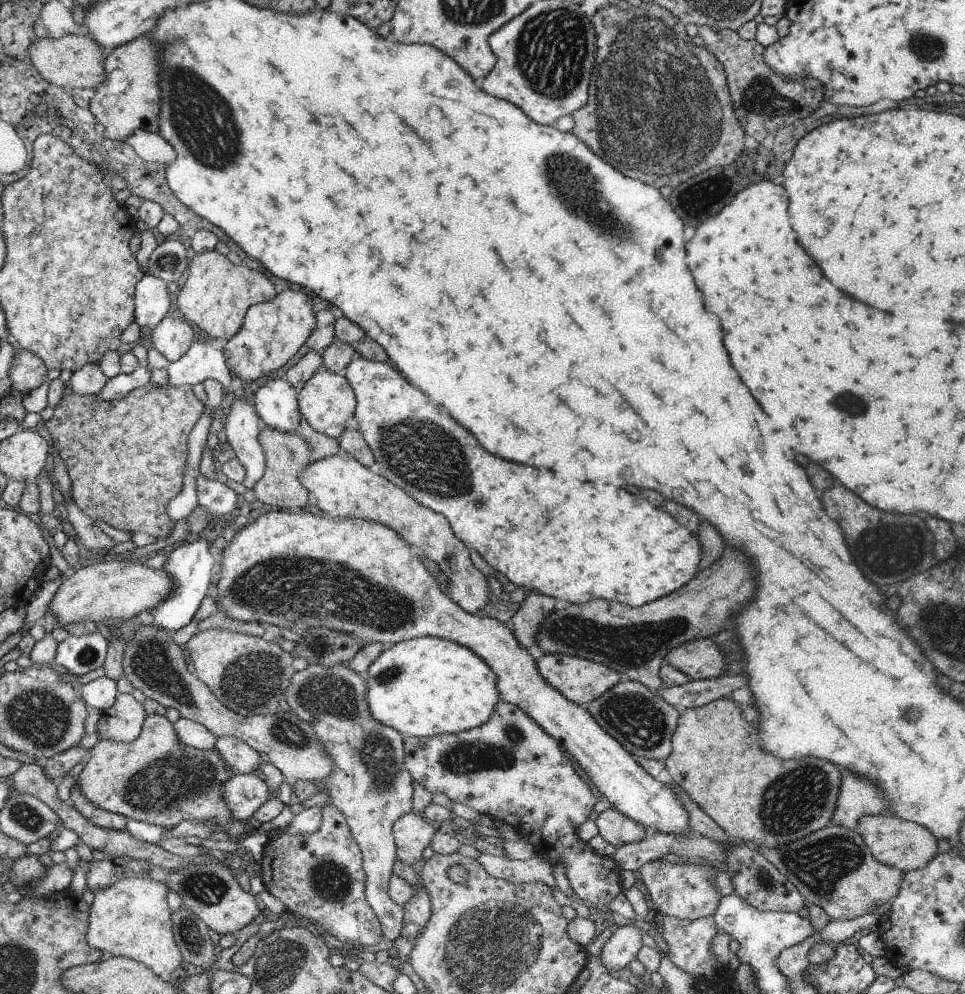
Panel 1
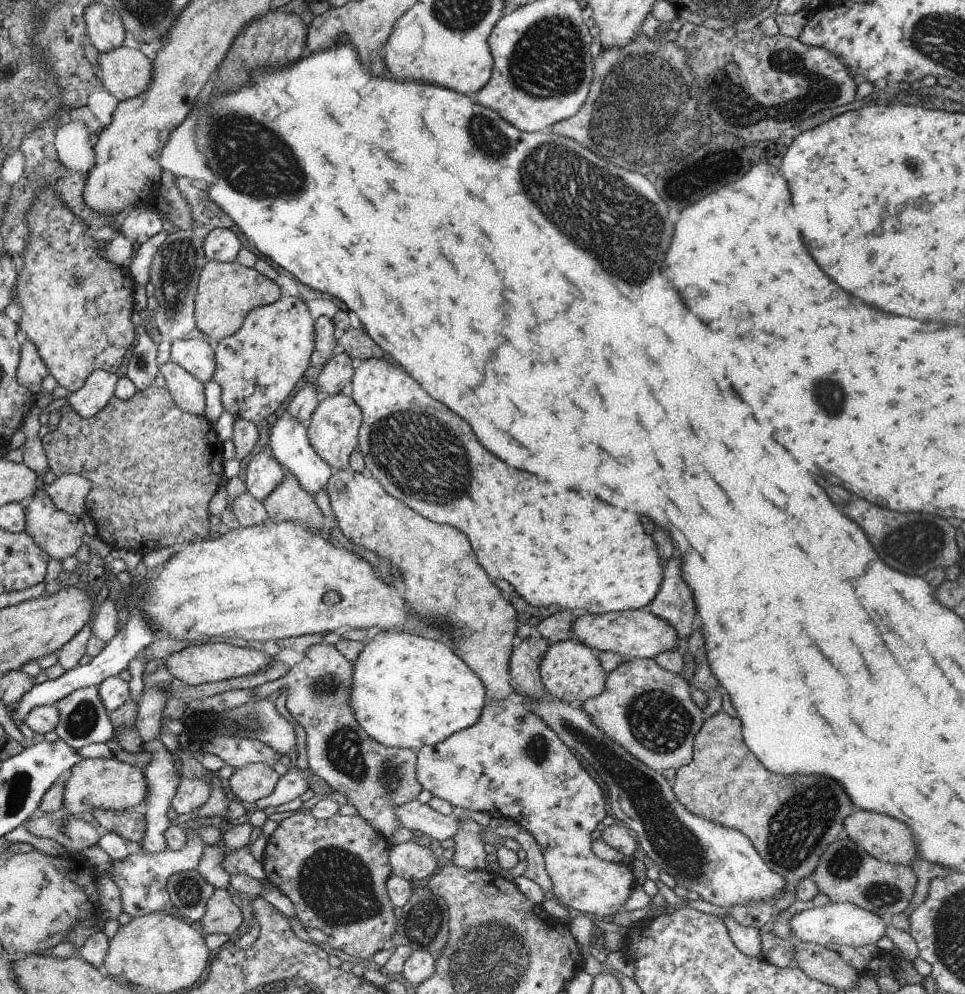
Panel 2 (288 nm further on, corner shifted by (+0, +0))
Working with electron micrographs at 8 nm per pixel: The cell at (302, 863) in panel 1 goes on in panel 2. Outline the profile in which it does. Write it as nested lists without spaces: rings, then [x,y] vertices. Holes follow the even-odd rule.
[[[297,812],[277,824],[263,848],[261,866],[265,880],[277,888],[293,906],[293,916],[305,930],[317,930],[331,948],[341,950],[353,958],[371,960],[375,952],[391,940],[395,928],[395,908],[389,904],[385,882],[391,876],[389,844],[379,838],[357,816],[331,816],[327,820],[313,820],[307,812]]]

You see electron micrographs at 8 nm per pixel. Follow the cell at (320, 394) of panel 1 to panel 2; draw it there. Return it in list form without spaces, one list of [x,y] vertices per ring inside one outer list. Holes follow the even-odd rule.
[[[347,390],[329,394],[325,400],[317,404],[313,414],[307,418],[307,442],[313,448],[313,452],[331,468],[331,470],[349,470],[347,458],[359,446],[359,424],[361,424],[361,412],[351,400],[351,394]]]

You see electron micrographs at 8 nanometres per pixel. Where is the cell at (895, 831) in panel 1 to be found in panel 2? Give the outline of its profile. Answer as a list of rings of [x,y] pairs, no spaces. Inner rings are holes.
[[[857,810],[845,820],[843,826],[845,826],[843,836],[857,842],[861,846],[861,850],[865,850],[877,862],[885,862],[891,866],[913,866],[917,860],[921,860],[921,856],[917,856],[911,830],[895,818],[889,818],[885,814],[873,814],[873,812]]]

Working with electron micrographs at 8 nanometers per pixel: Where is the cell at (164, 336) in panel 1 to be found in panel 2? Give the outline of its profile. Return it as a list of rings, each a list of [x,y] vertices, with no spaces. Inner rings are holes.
[[[169,340],[169,360],[193,374],[201,384],[213,378],[213,344],[205,340]]]

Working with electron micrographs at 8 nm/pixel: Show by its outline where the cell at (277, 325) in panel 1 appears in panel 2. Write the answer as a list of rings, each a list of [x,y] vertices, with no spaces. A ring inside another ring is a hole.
[[[279,298],[269,306],[253,308],[243,320],[241,328],[213,344],[213,380],[221,388],[221,406],[225,412],[233,414],[239,420],[249,420],[253,424],[265,420],[269,414],[277,412],[277,406],[289,396],[295,382],[303,376],[305,368],[309,368],[309,358],[315,348],[315,322],[309,316],[307,304],[299,298]]]

